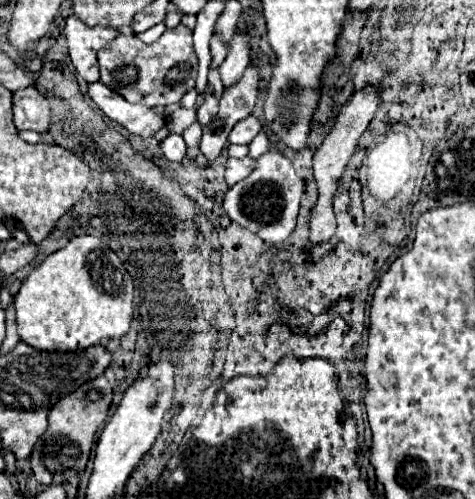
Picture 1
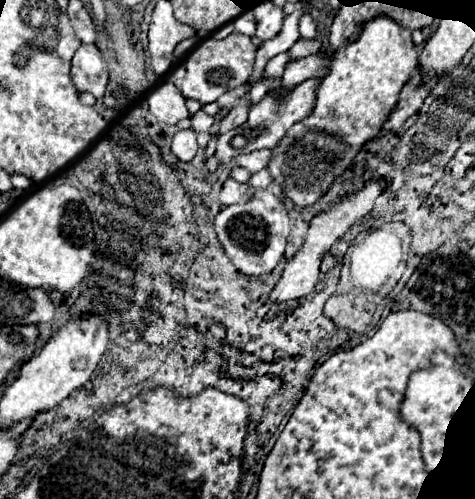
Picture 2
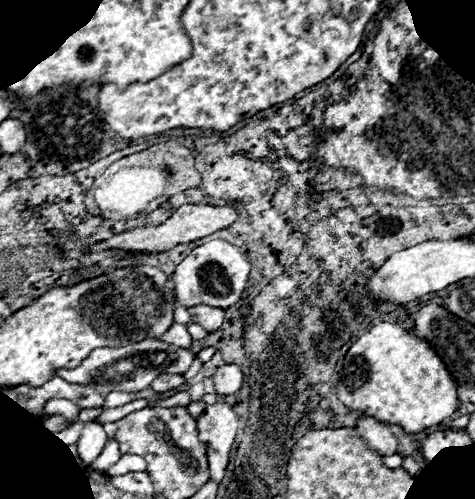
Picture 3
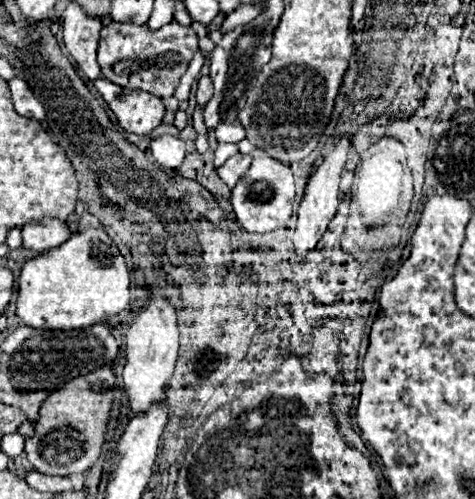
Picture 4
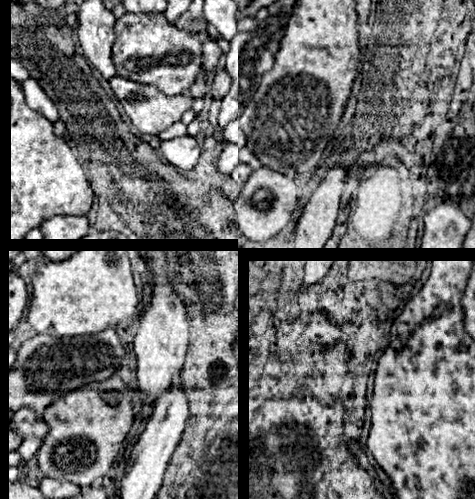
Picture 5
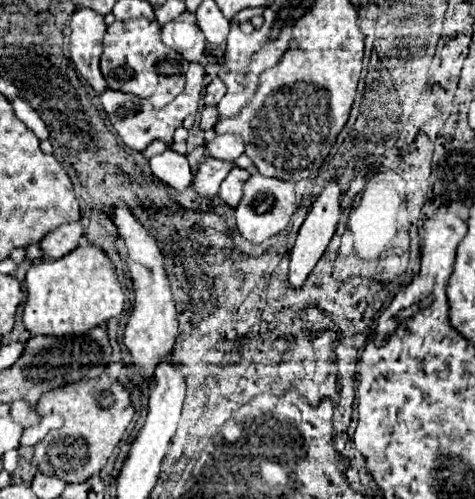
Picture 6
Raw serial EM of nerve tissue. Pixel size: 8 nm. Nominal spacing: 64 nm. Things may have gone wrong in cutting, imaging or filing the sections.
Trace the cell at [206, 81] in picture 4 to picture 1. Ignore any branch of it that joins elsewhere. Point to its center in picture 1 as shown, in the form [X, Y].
[209, 108]

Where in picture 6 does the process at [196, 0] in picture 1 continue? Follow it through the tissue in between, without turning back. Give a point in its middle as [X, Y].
[214, 26]

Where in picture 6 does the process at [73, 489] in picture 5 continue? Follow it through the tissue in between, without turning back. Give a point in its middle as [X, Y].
[45, 487]

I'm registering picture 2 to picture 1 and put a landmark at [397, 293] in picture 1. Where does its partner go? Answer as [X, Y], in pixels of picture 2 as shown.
[340, 373]

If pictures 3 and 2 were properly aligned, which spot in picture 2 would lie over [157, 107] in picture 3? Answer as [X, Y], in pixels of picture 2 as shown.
[389, 354]

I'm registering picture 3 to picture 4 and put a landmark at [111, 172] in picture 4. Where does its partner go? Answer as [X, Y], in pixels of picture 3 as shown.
[283, 413]

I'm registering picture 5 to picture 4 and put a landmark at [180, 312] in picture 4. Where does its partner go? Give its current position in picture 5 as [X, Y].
[189, 323]

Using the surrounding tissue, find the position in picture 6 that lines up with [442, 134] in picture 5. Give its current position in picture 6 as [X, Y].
[443, 138]

